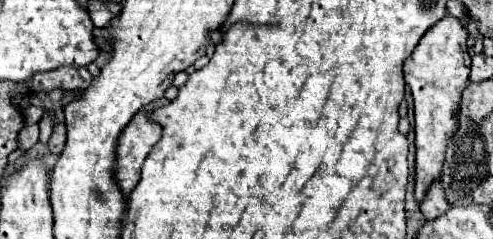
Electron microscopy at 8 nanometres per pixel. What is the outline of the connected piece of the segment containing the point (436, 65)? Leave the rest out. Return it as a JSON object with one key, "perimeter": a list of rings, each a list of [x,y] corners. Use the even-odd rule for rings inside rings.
{"perimeter":[[[445,16],[441,22],[437,22],[425,36],[419,40],[411,56],[405,60],[405,82],[409,84],[413,92],[413,102],[415,102],[415,200],[417,204],[423,202],[429,186],[441,178],[441,168],[445,162],[445,150],[447,144],[453,140],[457,126],[459,126],[459,104],[461,104],[461,92],[467,88],[467,78],[469,78],[469,66],[471,58],[467,52],[467,30],[461,26],[459,18],[455,16]]]}

